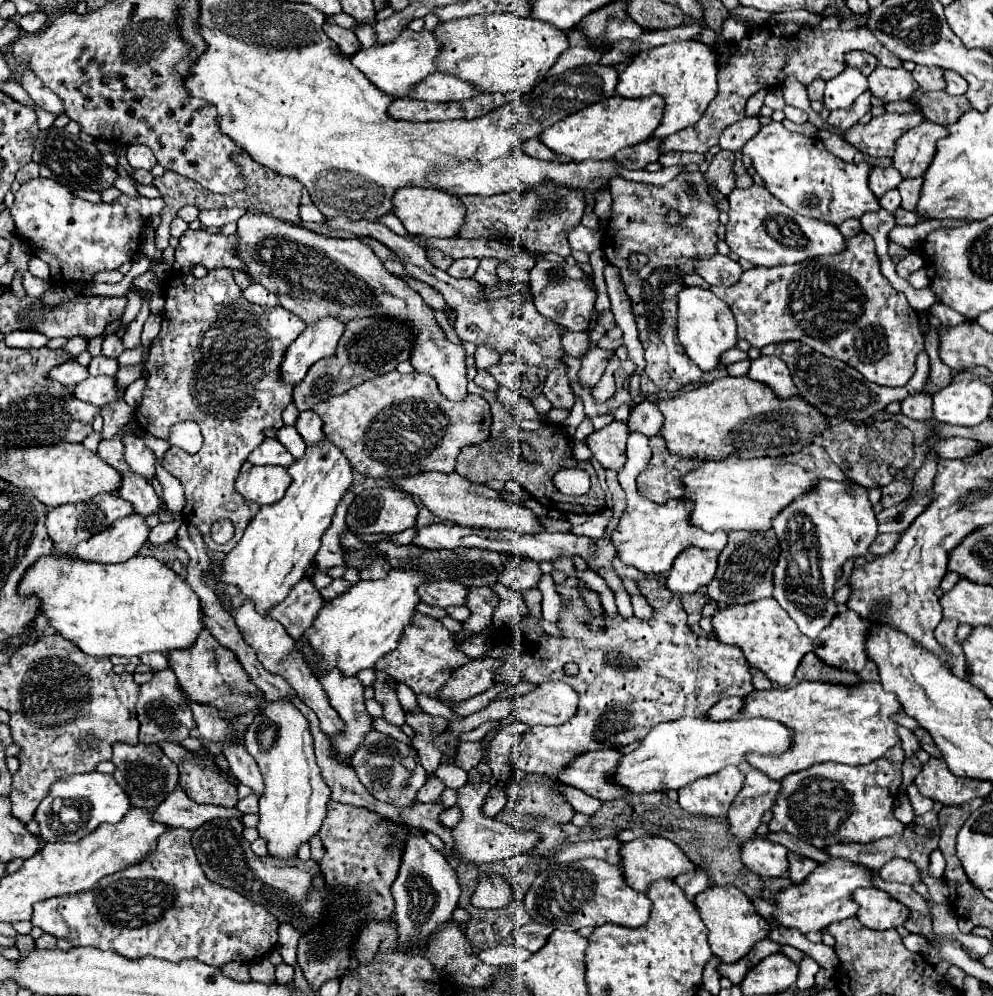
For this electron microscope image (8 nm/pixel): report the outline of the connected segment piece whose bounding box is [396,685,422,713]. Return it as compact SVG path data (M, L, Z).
M398 685L396 693L398 693L398 701L400 701L400 705L402 705L402 709L406 713L410 713L410 711L422 711L420 705L418 705L416 695L412 693L412 689L408 689L406 685Z

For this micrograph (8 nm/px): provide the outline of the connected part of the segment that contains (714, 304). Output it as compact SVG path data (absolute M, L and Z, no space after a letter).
M684 287L678 295L678 341L684 347L686 355L702 371L708 373L720 365L724 351L736 347L736 317L732 317L728 305L712 291L700 287Z

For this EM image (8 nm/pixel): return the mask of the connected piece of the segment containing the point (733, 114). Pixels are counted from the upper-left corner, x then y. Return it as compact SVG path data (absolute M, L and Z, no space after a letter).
M788 23L788 25L764 25L754 33L748 33L738 45L730 45L730 61L726 67L720 63L718 71L718 95L714 101L708 105L704 111L702 119L694 127L686 127L680 133L674 133L662 141L662 151L696 151L696 153L708 153L714 145L718 145L720 133L728 127L734 125L744 117L744 107L746 101L752 93L756 93L760 87L774 87L776 83L780 85L788 75L794 75L798 81L804 85L812 83L816 77L830 79L844 71L846 61L844 53L852 49L868 51L872 53L882 65L886 67L900 67L902 61L894 57L880 41L866 29L866 27L856 27L850 31L820 31L818 25L808 25L808 23Z

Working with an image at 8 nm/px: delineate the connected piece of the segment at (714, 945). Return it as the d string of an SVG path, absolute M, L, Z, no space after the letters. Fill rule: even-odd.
M734 885L708 887L696 897L696 909L708 927L708 941L712 953L724 963L736 963L750 953L750 949L770 935L770 923L758 915L752 901Z

